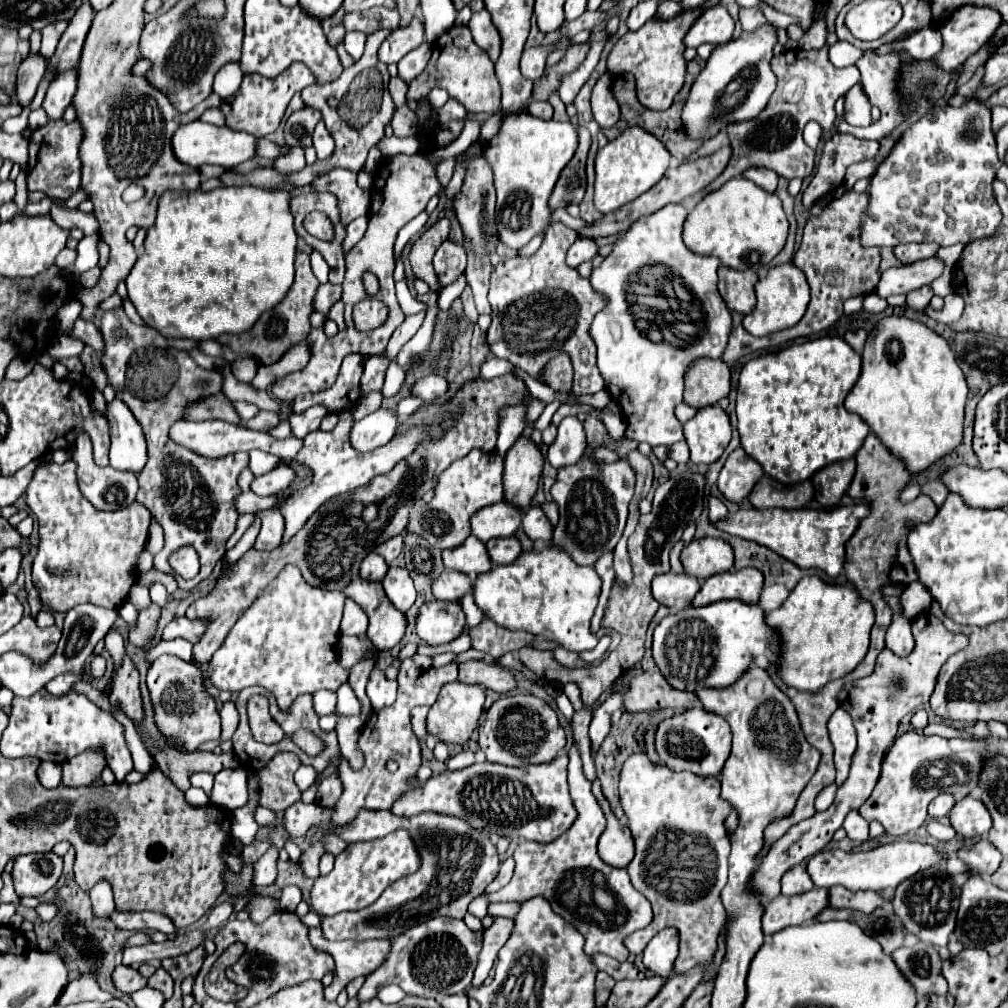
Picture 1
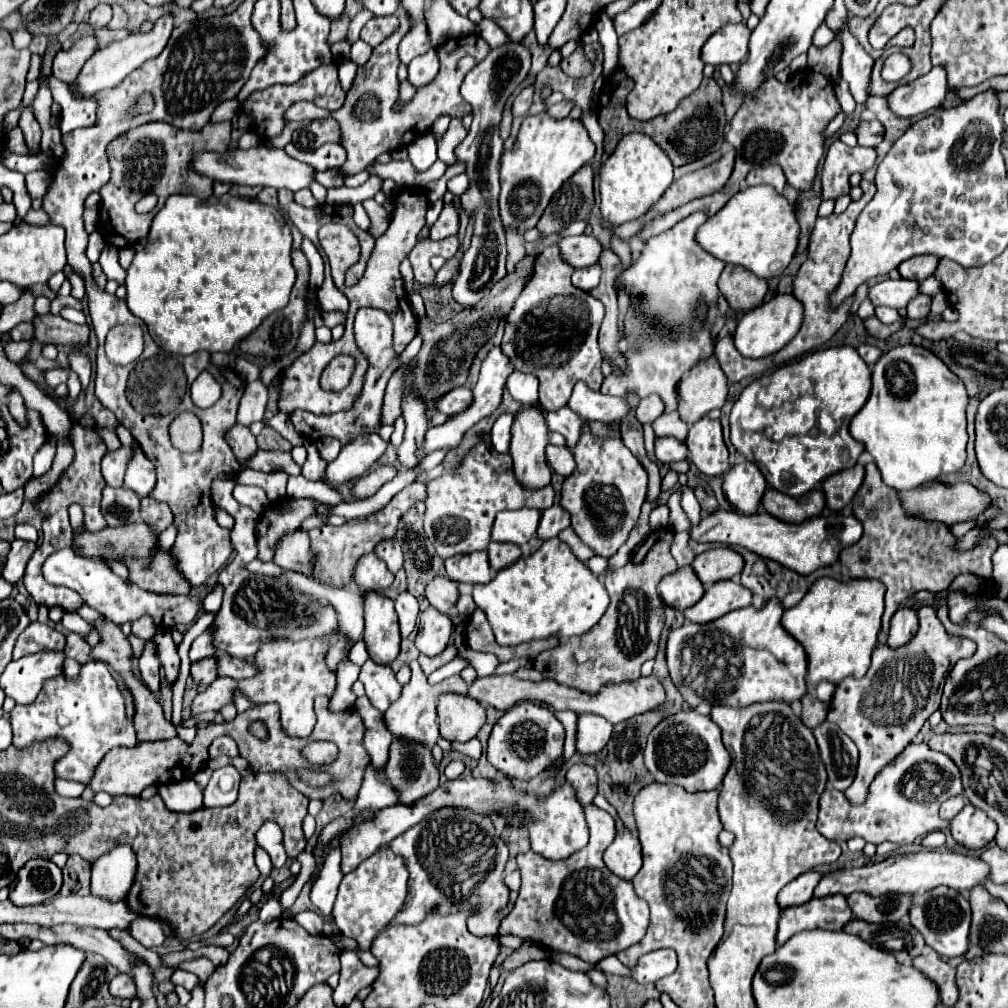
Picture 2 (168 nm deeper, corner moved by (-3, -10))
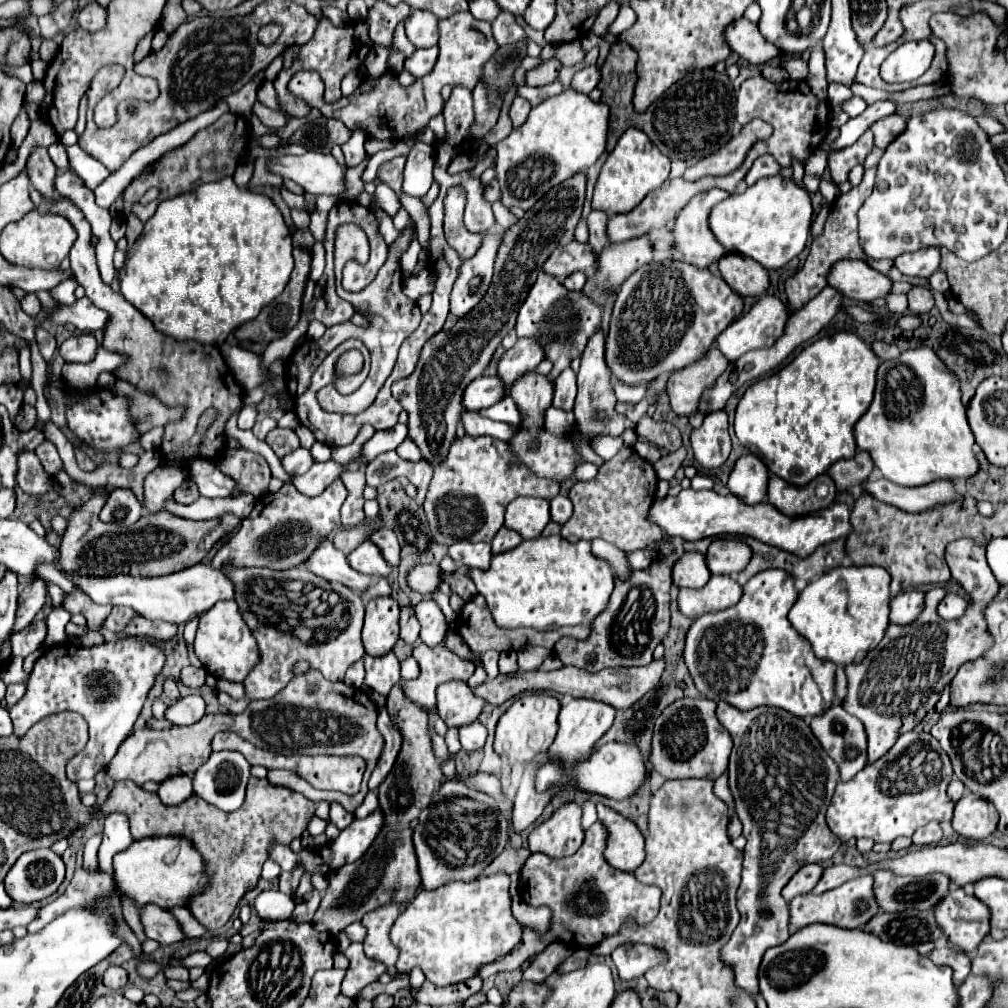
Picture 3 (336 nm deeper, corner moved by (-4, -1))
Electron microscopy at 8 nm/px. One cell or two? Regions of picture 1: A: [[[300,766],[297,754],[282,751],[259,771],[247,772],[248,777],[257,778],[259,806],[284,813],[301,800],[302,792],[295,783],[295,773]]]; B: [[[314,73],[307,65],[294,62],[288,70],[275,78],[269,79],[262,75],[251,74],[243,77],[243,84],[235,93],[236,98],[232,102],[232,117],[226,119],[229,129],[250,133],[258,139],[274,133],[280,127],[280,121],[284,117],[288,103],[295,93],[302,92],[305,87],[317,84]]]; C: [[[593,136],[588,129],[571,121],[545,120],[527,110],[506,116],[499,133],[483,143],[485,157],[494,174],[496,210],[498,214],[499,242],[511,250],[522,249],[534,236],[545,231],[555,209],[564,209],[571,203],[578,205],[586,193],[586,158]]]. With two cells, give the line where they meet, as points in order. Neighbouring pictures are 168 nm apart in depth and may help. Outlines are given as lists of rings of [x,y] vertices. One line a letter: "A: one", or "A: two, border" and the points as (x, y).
A: one
B: one
C: two, border (576, 125), (577, 146), (559, 172), (548, 198), (548, 205), (553, 209)

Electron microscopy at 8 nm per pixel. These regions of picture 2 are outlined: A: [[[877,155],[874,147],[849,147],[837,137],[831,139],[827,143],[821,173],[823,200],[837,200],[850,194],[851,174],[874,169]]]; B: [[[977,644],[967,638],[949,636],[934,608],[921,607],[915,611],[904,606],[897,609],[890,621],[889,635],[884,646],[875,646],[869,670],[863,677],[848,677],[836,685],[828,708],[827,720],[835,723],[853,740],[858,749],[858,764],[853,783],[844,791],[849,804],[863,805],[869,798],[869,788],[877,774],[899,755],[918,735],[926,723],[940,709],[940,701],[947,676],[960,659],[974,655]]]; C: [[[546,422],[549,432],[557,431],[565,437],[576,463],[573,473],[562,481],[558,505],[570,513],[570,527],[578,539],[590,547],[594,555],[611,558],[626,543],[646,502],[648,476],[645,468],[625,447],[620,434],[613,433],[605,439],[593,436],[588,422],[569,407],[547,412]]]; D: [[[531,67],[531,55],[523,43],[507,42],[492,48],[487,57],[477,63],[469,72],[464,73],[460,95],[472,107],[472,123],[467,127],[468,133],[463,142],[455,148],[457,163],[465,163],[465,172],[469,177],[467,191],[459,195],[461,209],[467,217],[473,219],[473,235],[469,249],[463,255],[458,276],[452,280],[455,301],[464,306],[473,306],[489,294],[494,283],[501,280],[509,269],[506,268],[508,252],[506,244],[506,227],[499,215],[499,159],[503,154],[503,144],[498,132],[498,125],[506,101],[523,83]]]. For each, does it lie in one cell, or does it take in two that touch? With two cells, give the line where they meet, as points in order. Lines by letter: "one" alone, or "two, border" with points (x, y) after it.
A: one
B: two, border (916, 611), (917, 630), (910, 640), (897, 648), (892, 648), (885, 644)
C: two, border (584, 420), (581, 437), (572, 450)
D: one

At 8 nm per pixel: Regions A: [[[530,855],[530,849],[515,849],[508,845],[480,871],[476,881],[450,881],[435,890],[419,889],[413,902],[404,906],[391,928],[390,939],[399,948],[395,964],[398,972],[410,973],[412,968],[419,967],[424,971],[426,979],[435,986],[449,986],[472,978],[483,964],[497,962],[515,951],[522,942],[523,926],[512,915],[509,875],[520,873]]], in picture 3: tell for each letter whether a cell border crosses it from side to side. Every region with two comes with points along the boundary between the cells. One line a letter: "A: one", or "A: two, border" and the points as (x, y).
A: two, border (509, 874), (505, 870), (498, 870), (489, 875), (479, 877)

